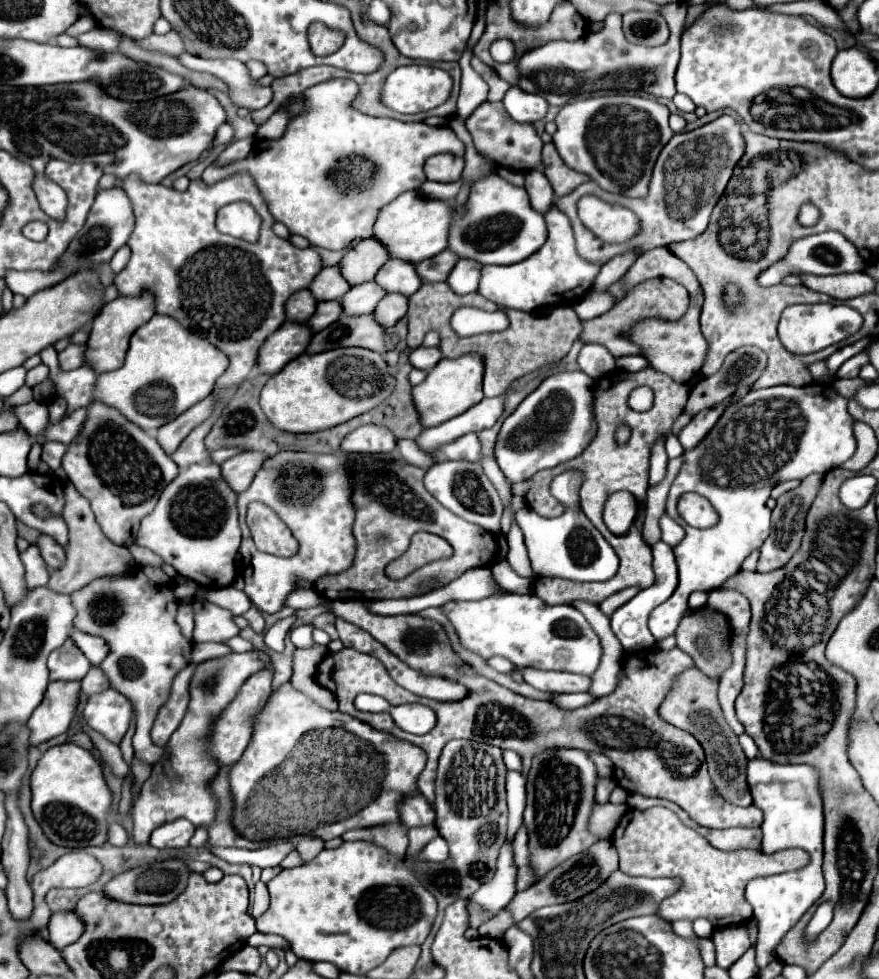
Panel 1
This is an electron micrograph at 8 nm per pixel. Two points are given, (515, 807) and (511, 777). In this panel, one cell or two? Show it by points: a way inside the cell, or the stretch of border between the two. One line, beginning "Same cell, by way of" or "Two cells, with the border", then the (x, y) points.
Same cell, by way of (515, 792)

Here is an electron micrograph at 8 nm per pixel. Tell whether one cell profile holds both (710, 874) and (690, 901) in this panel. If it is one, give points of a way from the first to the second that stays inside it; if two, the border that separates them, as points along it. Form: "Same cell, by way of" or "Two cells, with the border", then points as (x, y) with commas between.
Same cell, by way of (704, 868)

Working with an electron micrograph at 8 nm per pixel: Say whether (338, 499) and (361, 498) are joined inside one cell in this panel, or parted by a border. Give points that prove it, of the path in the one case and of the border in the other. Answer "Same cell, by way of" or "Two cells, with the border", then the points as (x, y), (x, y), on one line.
Two cells, with the border (354, 553), (355, 540), (352, 526), (355, 520), (355, 512), (351, 503), (352, 491), (348, 470), (349, 460), (346, 454)

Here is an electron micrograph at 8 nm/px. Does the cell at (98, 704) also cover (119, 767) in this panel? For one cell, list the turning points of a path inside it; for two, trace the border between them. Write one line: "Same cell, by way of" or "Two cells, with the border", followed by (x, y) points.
Two cells, with the border (88, 697), (86, 706), (84, 706), (84, 720), (86, 720), (86, 724), (92, 730), (98, 732), (98, 734), (102, 734), (106, 740), (119, 745)

